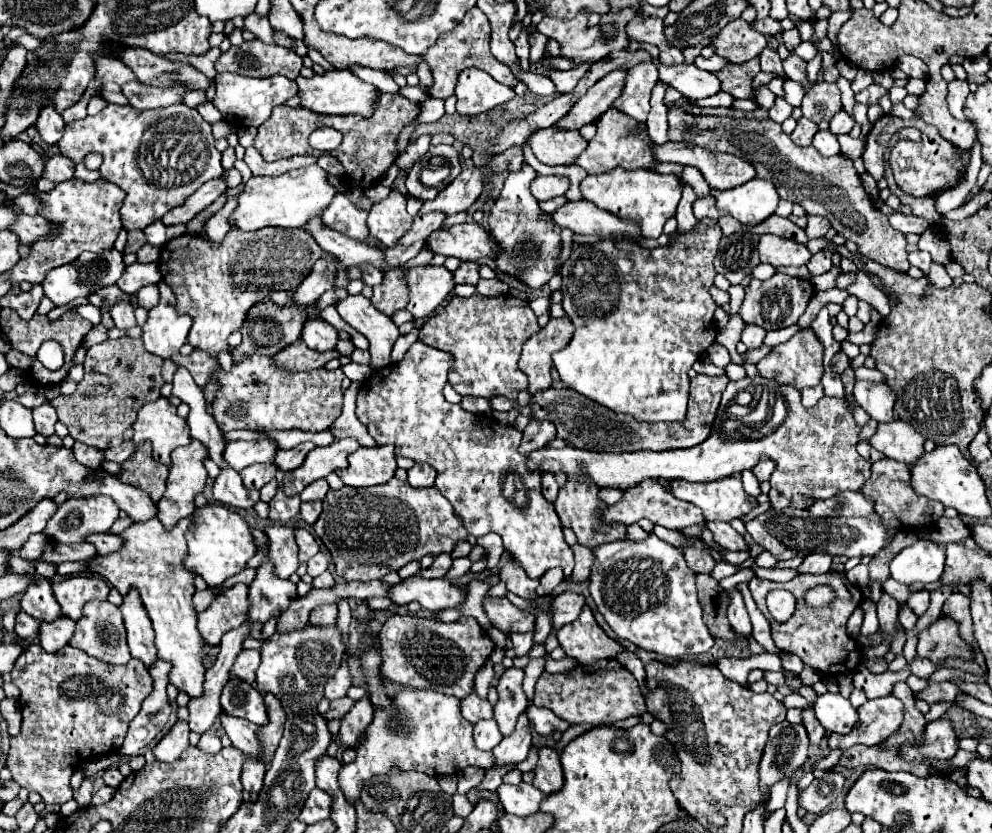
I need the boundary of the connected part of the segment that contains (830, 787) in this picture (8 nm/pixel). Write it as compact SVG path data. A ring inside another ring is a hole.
M826 772L824 778L816 778L806 790L798 792L798 806L804 808L806 812L820 814L824 812L836 796L844 790L844 776L836 772Z

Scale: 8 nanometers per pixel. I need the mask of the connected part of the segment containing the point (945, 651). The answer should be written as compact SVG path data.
M942 616L918 634L918 656L930 658L936 666L942 666L942 660L948 656L962 656L972 660L974 652L958 636L956 622Z

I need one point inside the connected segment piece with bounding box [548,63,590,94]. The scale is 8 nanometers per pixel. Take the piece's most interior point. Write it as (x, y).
(564, 81)

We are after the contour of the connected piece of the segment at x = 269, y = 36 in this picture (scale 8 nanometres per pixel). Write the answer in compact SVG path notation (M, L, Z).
M252 12L244 17L244 30L252 32L257 39L266 44L275 44L273 38L273 28L271 27L268 16L260 16Z

